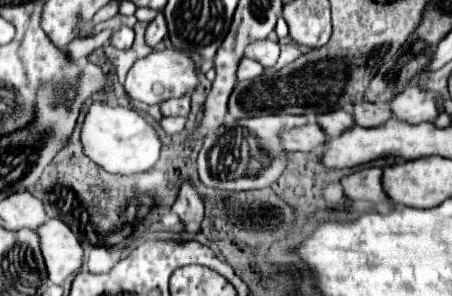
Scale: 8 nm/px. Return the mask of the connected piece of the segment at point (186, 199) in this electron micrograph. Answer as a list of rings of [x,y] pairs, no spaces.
[[[186,178],[182,182],[182,188],[180,188],[178,198],[176,198],[174,206],[172,206],[172,212],[176,212],[184,224],[202,222],[202,218],[204,218],[204,200],[196,192],[190,178]]]

